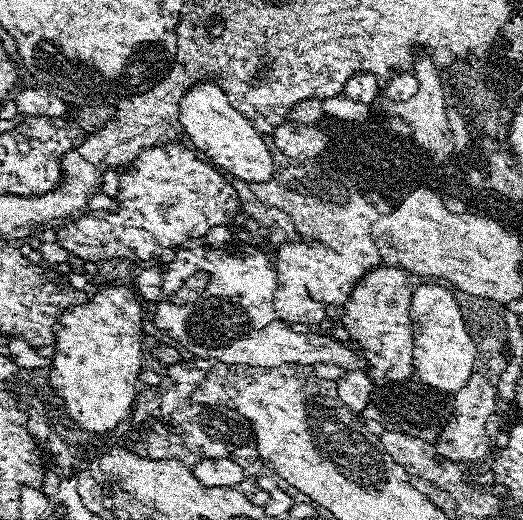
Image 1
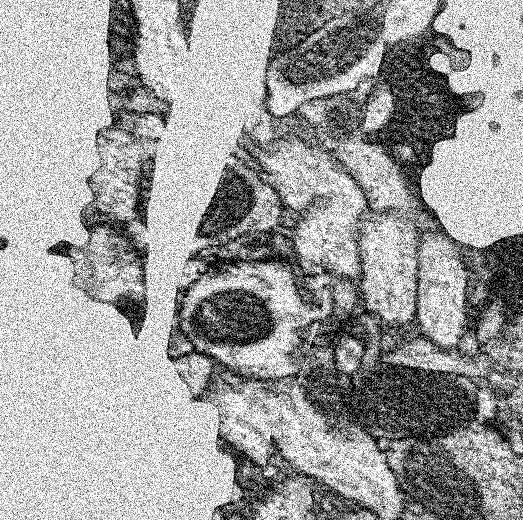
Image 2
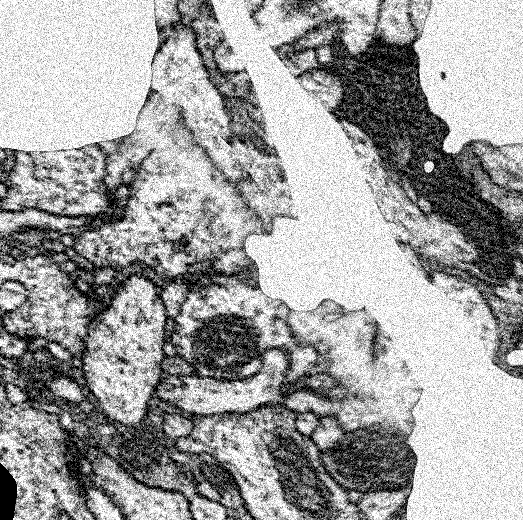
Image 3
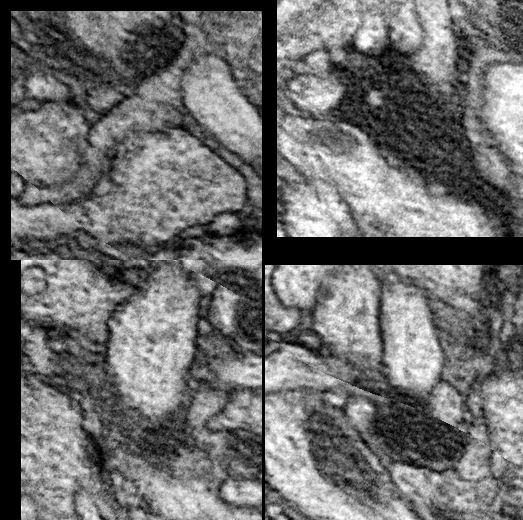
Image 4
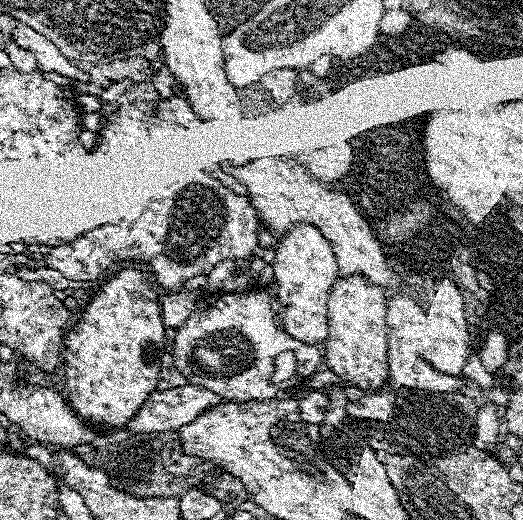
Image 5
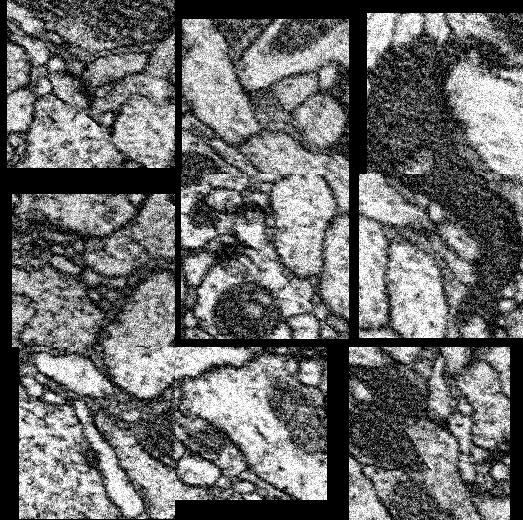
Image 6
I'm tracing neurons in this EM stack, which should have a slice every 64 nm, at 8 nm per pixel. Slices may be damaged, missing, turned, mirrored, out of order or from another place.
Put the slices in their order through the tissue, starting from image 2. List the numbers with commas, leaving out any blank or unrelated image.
2, 5, 6, 3, 4, 1

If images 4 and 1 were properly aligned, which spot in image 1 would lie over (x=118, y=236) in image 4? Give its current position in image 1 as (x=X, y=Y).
(x=111, y=250)

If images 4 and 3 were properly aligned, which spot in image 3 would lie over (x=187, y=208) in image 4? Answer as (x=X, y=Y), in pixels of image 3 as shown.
(x=196, y=243)

